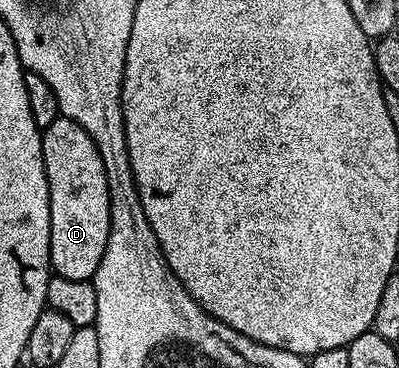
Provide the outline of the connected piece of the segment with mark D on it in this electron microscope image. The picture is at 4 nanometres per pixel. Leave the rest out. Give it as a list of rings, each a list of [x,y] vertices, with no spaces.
[[[59,115],[50,126],[40,133],[42,138],[42,158],[46,166],[46,182],[50,186],[50,258],[51,271],[62,278],[75,280],[91,280],[102,262],[102,254],[106,254],[106,242],[110,234],[110,190],[106,182],[106,166],[102,166],[102,154],[98,154],[98,146],[70,118]]]

